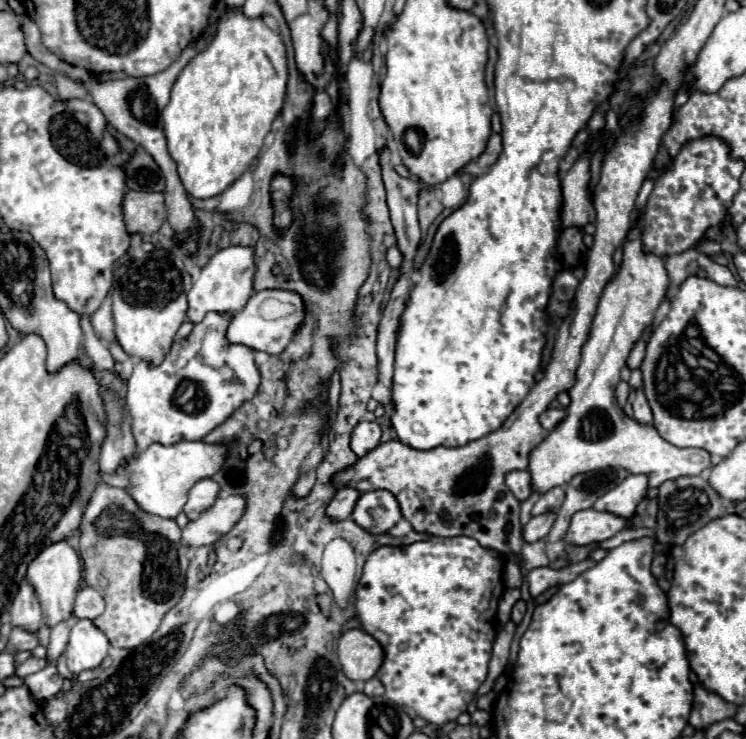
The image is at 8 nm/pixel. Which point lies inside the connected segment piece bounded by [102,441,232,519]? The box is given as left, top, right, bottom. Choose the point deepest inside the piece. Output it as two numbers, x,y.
161,477

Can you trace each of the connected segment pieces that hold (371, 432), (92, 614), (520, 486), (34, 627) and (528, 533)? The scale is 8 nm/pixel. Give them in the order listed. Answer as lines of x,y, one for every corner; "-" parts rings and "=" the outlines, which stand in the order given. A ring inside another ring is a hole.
360,421
356,425
356,429
352,431
352,451
362,457
368,451
372,451
382,437
382,429
378,423
374,421
=
84,587
84,589
78,591
76,605
74,605
74,617
96,619
102,611
104,611
104,599
96,589
=
510,471
506,475
506,485
516,495
518,501
526,501
530,497
530,493
532,493
528,471
=
26,579
20,583
20,589
12,601
10,617
12,617
12,625
28,627
28,631
38,631
42,623
40,601
36,597
34,587
=
544,513
544,515
532,517
530,523
524,529
524,535
522,535
524,541
532,543
532,541
538,541
538,539
544,539
550,533
554,521
556,521
556,513

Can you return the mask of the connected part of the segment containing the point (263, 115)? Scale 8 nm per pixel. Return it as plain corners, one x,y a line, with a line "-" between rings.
228,7
216,27
214,39
198,53
178,75
170,103
164,109
164,133
168,151
178,165
182,185
192,197
208,199
226,191
258,157
264,137
272,129
274,117
280,113
286,97
288,65
282,37
266,27
262,17
246,17
240,7

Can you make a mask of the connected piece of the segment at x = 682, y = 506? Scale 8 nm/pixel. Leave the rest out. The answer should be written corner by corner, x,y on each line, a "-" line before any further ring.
680,477
672,479
660,485
660,495
658,495
658,527
656,527
656,537
664,545
682,545
686,537
712,519
724,517
726,509
722,503
722,497
718,491
702,477

